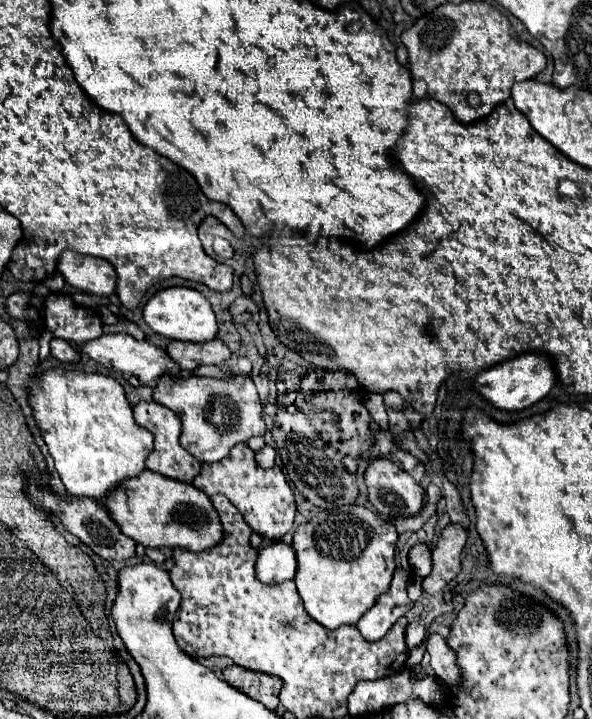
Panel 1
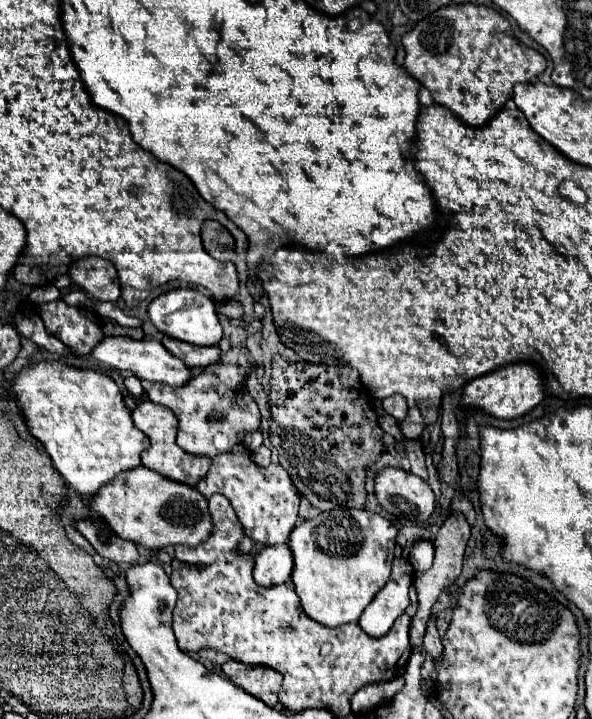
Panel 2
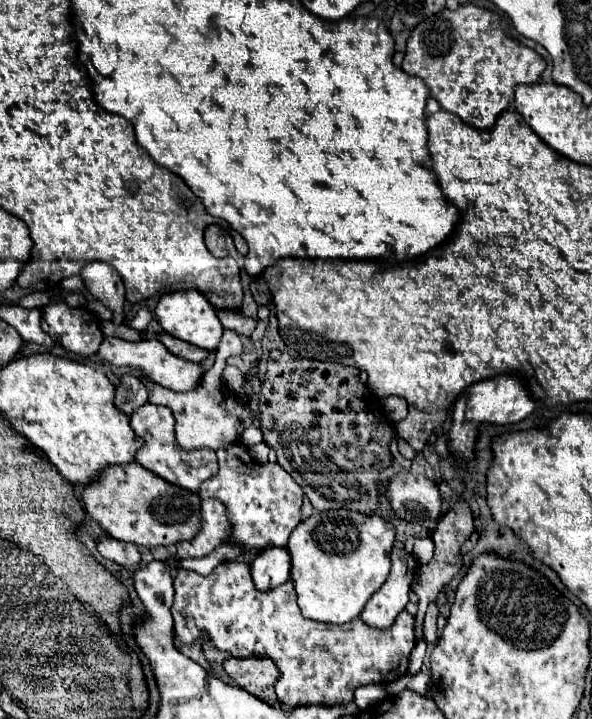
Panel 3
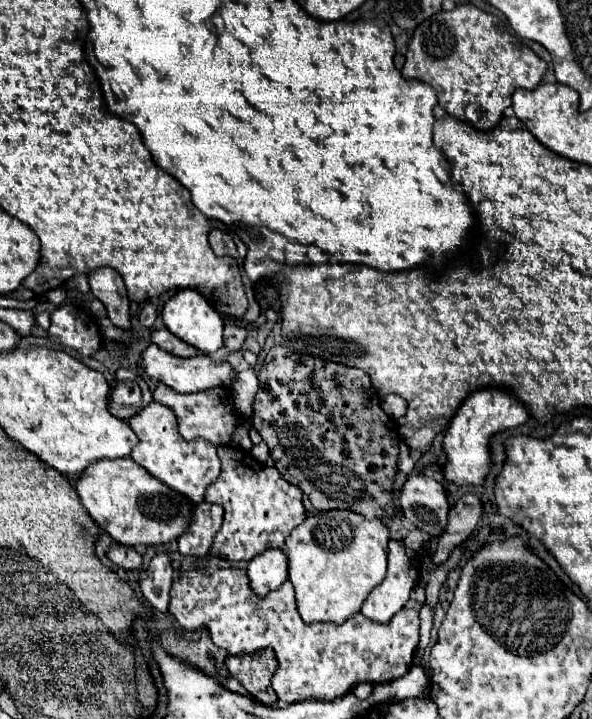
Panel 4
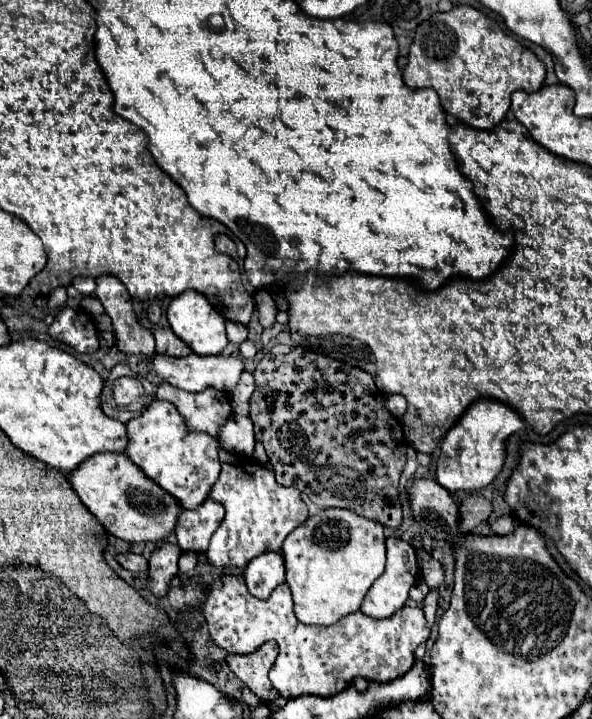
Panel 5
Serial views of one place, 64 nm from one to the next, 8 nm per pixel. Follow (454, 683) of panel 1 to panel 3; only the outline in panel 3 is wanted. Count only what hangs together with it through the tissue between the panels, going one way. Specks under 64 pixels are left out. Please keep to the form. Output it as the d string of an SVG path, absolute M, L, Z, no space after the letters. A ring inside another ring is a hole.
M430 604L428 612L426 612L426 618L424 618L424 642L428 646L436 646L436 642L438 642L436 618L438 618L438 608L436 608L436 604Z

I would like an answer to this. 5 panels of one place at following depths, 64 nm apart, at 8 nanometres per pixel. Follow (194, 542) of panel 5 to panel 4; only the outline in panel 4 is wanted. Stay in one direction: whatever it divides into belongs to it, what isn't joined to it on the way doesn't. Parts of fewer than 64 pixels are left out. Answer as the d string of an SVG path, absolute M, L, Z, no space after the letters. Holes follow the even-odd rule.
M200 502L192 514L192 526L186 534L178 538L178 552L182 556L206 556L210 552L212 540L220 530L224 510L220 504Z

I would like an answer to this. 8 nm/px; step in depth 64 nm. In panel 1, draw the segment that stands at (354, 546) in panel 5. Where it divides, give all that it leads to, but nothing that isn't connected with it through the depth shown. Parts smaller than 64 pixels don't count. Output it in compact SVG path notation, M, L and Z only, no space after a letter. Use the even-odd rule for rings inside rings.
M356 504L322 510L294 532L294 552L298 558L296 586L306 612L324 628L356 624L376 600L390 588L394 576L396 528L372 510Z

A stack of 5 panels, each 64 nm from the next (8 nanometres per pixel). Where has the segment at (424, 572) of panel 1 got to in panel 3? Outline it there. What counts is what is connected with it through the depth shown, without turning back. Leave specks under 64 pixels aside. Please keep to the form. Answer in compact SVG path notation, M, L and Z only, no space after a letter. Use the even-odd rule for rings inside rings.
M417 538L414 542L414 556L420 564L428 564L434 555L434 544L430 538Z

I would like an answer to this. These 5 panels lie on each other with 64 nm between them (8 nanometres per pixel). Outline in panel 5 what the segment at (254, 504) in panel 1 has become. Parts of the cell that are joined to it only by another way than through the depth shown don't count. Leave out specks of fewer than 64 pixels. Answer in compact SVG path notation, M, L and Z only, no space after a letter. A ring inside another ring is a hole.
M220 448L220 464L222 472L210 490L210 498L224 506L226 516L220 528L214 532L206 556L216 568L244 568L254 556L260 556L268 550L278 552L286 536L302 522L306 522L308 508L302 502L298 488L276 484L274 472L268 466L254 462L252 458Z

